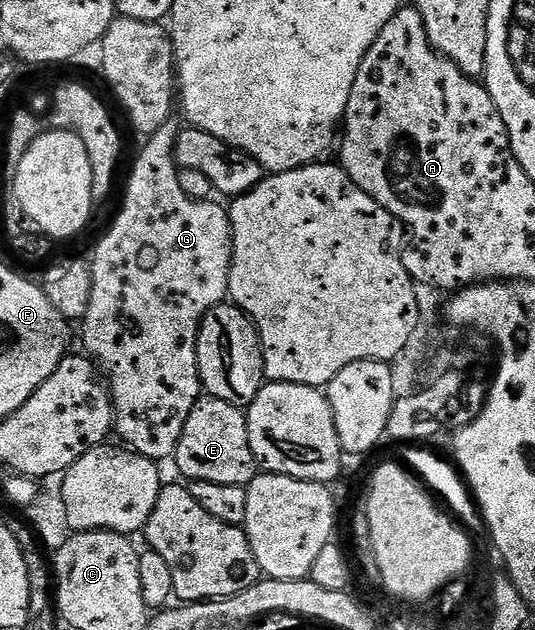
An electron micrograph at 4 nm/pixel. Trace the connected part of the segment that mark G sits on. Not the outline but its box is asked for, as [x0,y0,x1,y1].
[80,122,234,462]

